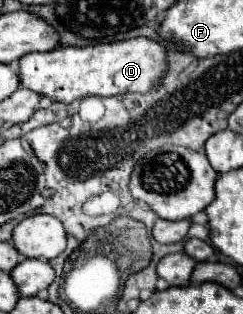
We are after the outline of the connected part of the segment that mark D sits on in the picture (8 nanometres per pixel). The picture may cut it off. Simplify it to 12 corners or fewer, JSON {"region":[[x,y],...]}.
{"region":[[148,38],[60,46],[18,60],[52,102],[146,92],[166,72]]}

